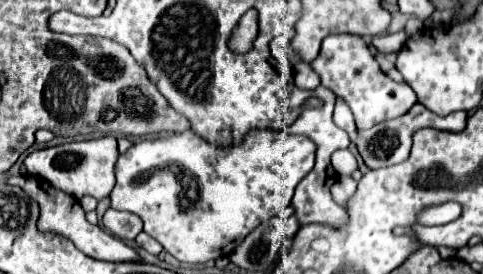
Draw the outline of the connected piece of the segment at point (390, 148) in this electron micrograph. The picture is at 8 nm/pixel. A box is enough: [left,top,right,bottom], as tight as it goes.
[333,96,467,170]

